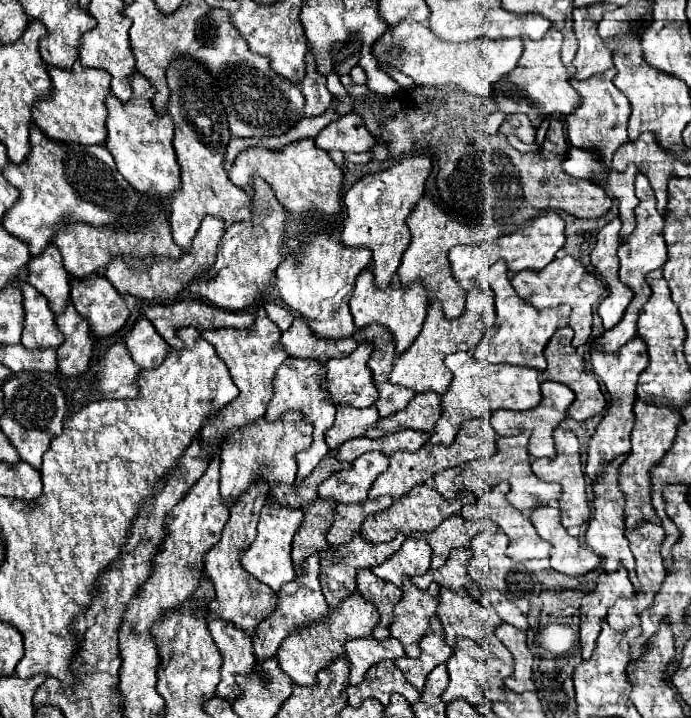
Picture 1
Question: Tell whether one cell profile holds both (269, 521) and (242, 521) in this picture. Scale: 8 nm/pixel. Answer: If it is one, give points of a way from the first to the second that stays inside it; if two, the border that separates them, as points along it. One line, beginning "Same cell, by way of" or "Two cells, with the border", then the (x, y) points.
Two cells, with the border (267, 502), (261, 508), (259, 514), (256, 538), (253, 538), (250, 546), (240, 557), (242, 567), (250, 575), (254, 576)

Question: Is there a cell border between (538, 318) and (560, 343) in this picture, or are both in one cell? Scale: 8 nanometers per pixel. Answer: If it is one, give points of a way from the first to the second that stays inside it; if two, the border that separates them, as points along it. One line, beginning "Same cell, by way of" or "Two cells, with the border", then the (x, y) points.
Two cells, with the border (539, 372), (544, 371), (547, 367), (544, 351), (550, 339), (560, 327), (568, 326)

